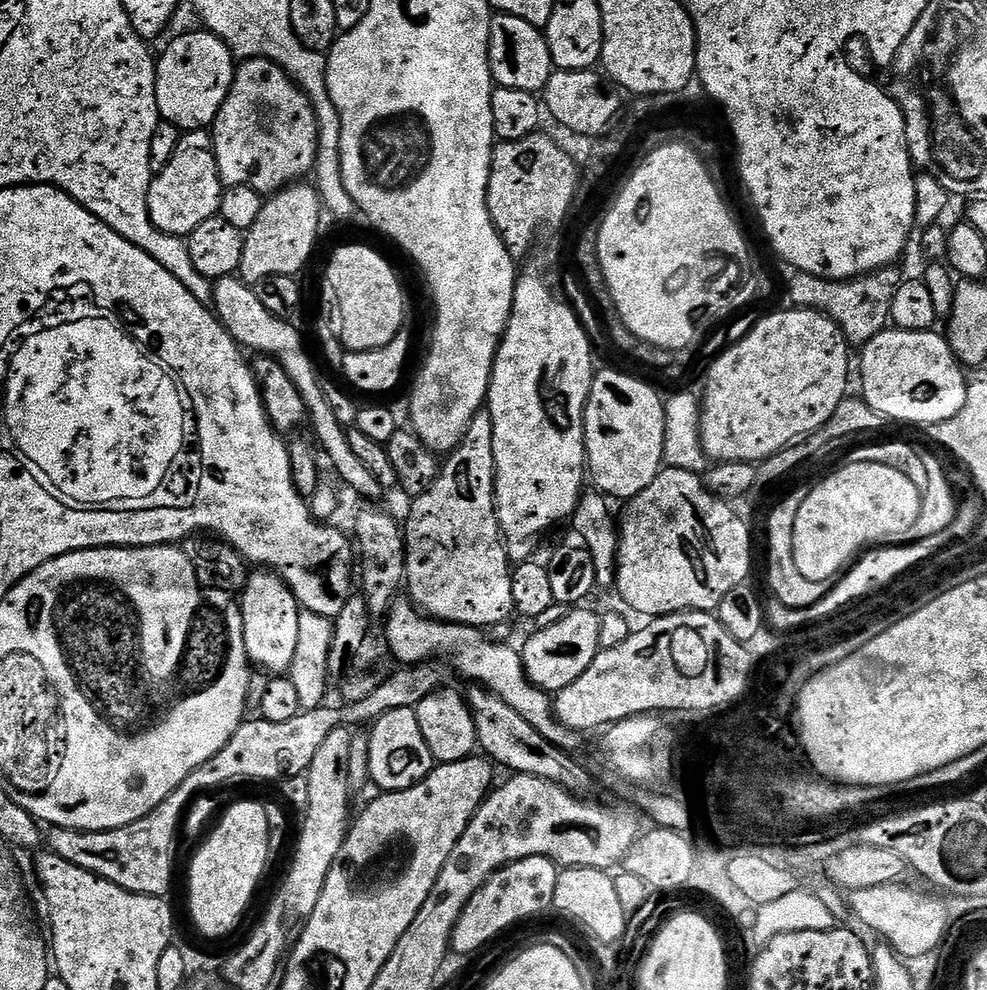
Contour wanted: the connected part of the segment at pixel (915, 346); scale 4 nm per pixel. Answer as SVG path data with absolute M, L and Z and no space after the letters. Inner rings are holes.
M889 326L870 338L860 349L860 388L862 399L885 421L901 420L904 424L931 426L946 422L962 410L966 402L966 372L948 346L948 341L936 330L911 332Z

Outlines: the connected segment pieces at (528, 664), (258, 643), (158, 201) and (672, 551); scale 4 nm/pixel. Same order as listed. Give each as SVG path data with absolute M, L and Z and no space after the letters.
M587 606L573 607L554 626L535 629L533 636L522 647L525 674L533 686L542 691L555 694L561 692L574 678L586 671L586 666L602 651L599 644L600 616L592 613Z
M271 570L253 571L248 577L244 591L239 593L238 603L242 614L242 630L249 661L257 669L269 674L287 673L290 662L294 662L294 649L298 646L298 618L302 611L300 604L296 601L296 595L288 589L288 583Z
M207 131L184 132L178 146L161 172L155 173L148 188L150 222L167 236L187 238L206 218L220 211L225 185L220 183L211 135Z
M667 466L661 467L660 472L634 499L627 501L624 517L618 520L618 543L616 545L616 582L615 591L620 591L620 596L636 612L641 612L644 618L657 616L669 616L675 612L711 612L719 609L722 598L734 590L734 586L745 583L752 572L752 536L744 525L744 520L735 512L733 505L727 500L719 500L714 494L710 494L704 488L703 479L697 473L690 470L678 470Z

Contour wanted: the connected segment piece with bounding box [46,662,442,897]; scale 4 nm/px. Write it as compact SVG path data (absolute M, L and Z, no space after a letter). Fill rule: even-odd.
M425 662L397 667L397 672L390 673L385 680L383 677L377 683L374 694L362 698L362 702L357 704L342 708L323 704L301 711L290 718L290 722L245 719L230 738L230 742L226 742L226 746L222 746L222 750L218 750L218 754L214 754L210 762L191 772L188 779L183 780L154 810L150 810L150 814L138 818L138 822L130 822L130 826L101 832L49 827L46 832L47 851L56 852L58 858L66 858L66 862L74 862L74 866L106 882L114 882L114 886L122 886L128 892L167 897L172 888L172 871L176 868L176 831L181 831L182 817L197 797L208 792L207 788L216 788L227 780L276 782L283 777L305 775L326 734L336 728L336 720L357 720L360 726L364 726L390 710L415 708L418 702L422 702L422 698L441 687L440 672L434 665L436 664Z

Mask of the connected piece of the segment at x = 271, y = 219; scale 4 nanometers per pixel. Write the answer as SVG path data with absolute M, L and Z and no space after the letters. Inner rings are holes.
M293 183L269 195L262 206L262 214L258 214L258 222L246 229L238 273L245 284L255 286L262 278L274 274L296 276L307 266L316 248L316 235L320 232L322 205L315 187L304 183Z

